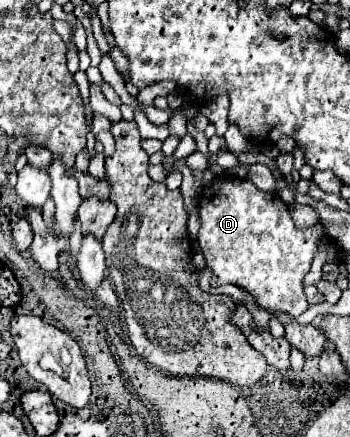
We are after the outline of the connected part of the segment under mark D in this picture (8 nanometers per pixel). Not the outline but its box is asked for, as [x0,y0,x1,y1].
[198,178,324,318]

